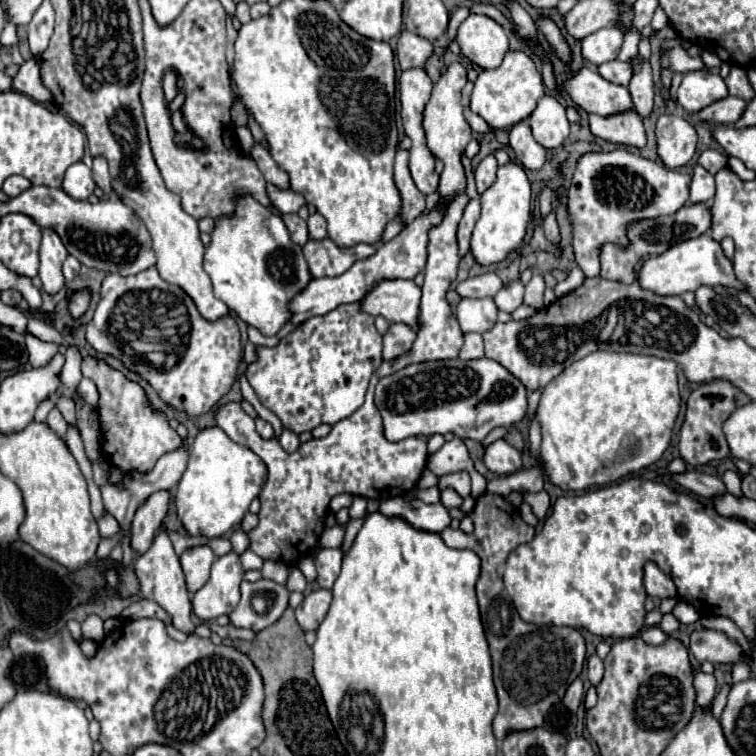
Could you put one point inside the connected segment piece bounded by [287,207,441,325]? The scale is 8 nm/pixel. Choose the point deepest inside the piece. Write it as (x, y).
(404, 256)

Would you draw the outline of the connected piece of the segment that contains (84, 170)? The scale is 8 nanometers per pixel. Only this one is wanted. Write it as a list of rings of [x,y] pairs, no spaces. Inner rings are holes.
[[[83,161],[73,163],[65,173],[63,191],[69,193],[73,199],[87,199],[93,193],[93,189],[95,189],[95,181],[91,169]]]

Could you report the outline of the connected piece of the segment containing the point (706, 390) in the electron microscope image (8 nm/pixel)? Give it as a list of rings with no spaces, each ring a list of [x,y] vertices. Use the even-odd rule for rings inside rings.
[[[717,379],[713,383],[705,383],[699,389],[695,389],[687,399],[687,415],[679,433],[681,459],[691,467],[705,465],[713,459],[725,459],[729,455],[729,447],[721,425],[733,413],[733,409],[745,403],[749,403],[749,397],[741,395],[741,391],[737,391],[737,387],[733,387],[729,381]]]

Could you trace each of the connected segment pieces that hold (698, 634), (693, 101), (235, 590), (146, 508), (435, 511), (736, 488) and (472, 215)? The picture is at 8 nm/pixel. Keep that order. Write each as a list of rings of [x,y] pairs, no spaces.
[[[711,629],[693,631],[689,649],[699,663],[703,663],[703,661],[737,663],[739,653],[741,653],[741,647],[735,641],[731,641],[727,635],[721,635],[719,631],[711,631]]]
[[[689,71],[683,75],[683,83],[677,91],[677,101],[685,111],[697,113],[703,107],[711,105],[713,101],[725,99],[727,95],[729,95],[729,91],[727,91],[727,85],[721,79],[721,75]]]
[[[227,553],[217,557],[211,567],[209,581],[193,595],[193,613],[201,621],[229,615],[239,603],[239,585],[243,581],[243,567],[239,555]]]
[[[157,491],[157,493],[149,495],[147,501],[141,503],[139,511],[135,513],[131,545],[145,545],[145,547],[133,547],[139,555],[141,555],[141,551],[149,549],[155,531],[161,527],[165,515],[167,515],[169,501],[171,501],[169,491]]]
[[[395,497],[395,499],[381,501],[379,509],[383,515],[389,515],[389,517],[401,515],[405,521],[413,523],[413,527],[423,531],[433,531],[433,533],[441,533],[451,523],[451,515],[447,507],[443,507],[441,503],[427,505],[427,503],[421,503],[419,499],[403,501],[401,497]]]
[[[725,471],[723,473],[723,483],[725,483],[725,487],[733,493],[733,495],[741,495],[741,477],[739,477],[739,473],[737,471]]]
[[[473,199],[467,203],[465,207],[465,213],[459,221],[459,229],[457,229],[457,243],[459,243],[459,257],[465,257],[469,253],[469,239],[471,239],[471,231],[473,231],[473,225],[479,217],[479,199]]]

